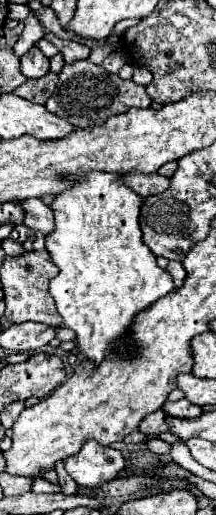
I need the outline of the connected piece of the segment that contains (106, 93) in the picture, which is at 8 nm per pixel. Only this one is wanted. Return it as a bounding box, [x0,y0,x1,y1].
[46,60,152,128]

